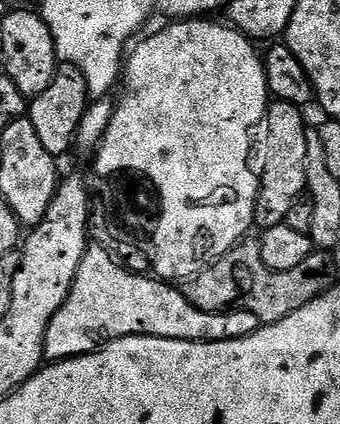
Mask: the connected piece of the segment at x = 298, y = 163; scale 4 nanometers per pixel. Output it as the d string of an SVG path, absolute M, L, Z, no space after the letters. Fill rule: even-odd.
M274 100L267 110L269 125L269 150L265 153L265 170L259 173L257 206L253 216L254 226L264 231L285 224L287 211L306 192L307 186L307 135L310 130L305 126L305 117L298 106L286 101Z

